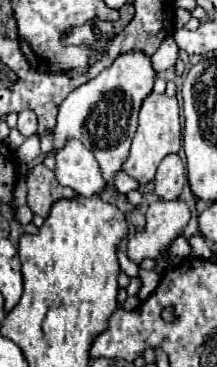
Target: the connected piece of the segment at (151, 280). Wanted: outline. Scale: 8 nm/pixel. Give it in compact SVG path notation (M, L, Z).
M141 270L139 280L141 280L139 298L141 298L141 300L147 300L147 296L151 296L151 292L153 292L153 290L157 288L157 284L159 284L159 274L145 274L145 272Z

